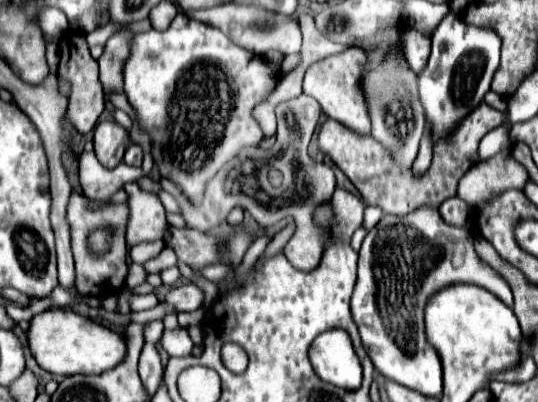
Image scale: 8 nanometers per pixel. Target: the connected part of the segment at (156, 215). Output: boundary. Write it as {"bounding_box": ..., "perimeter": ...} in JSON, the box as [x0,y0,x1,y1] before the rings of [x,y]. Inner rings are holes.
{"bounding_box":[122,182,166,246],"perimeter":[[[138,182],[122,186],[128,194],[128,224],[126,224],[126,244],[136,246],[140,242],[162,240],[166,232],[166,210],[154,192],[140,190]]]}

